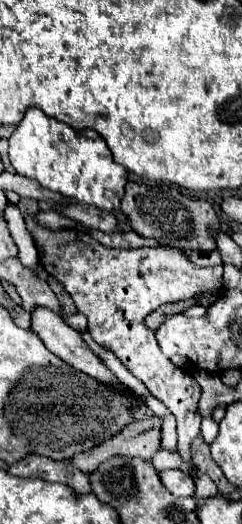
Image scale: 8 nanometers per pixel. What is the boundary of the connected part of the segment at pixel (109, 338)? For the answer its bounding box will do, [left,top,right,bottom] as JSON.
[25,212,223,498]

